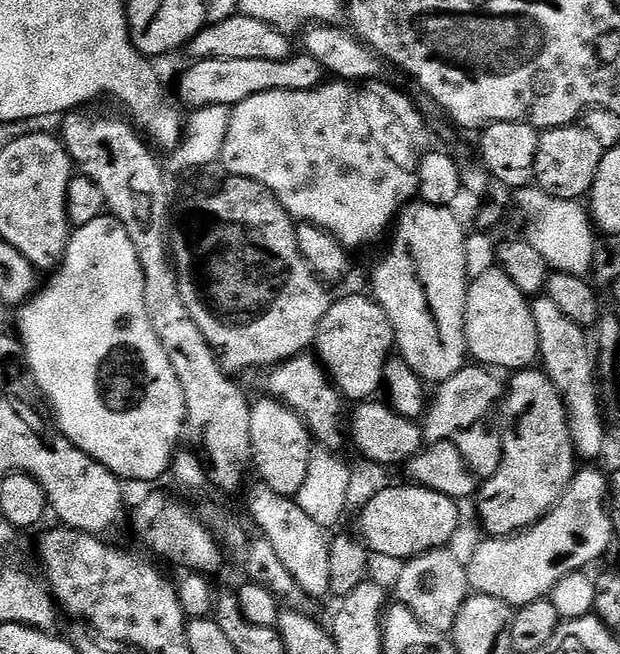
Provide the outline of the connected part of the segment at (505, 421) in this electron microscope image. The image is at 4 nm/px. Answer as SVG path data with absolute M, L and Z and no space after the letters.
M536 366L519 369L513 376L516 377L512 381L507 381L499 414L502 462L498 462L498 470L494 470L494 474L479 485L474 497L480 524L492 538L515 536L516 533L538 523L562 498L578 471L578 457L570 438L568 415L550 378Z

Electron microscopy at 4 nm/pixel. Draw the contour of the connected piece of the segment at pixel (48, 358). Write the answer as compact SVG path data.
M105 214L102 218L94 218L94 222L87 226L75 229L68 237L68 248L64 251L64 257L58 261L58 267L49 276L52 277L45 284L43 281L35 296L19 305L17 312L20 313L17 316L15 313L14 328L16 324L15 331L24 348L24 358L28 361L36 387L54 413L57 428L63 436L70 438L70 442L74 442L74 446L78 446L78 450L102 462L102 466L120 477L121 481L158 479L163 472L165 475L169 471L172 458L178 451L176 443L179 442L184 428L186 429L186 409L178 374L174 374L174 366L170 366L170 358L166 358L166 350L162 350L162 342L158 334L154 334L154 326L150 326L150 318L146 314L142 266L138 262L138 254L134 254L134 242L130 242L130 234L126 234L126 226L122 226L122 222L118 222L112 215Z

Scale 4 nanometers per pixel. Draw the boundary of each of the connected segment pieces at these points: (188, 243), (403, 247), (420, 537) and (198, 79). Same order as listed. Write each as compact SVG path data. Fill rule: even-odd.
M228 176L225 181L225 184L217 192L208 192L205 196L200 196L185 206L184 213L180 216L180 225L177 228L175 225L170 236L170 255L176 269L178 290L186 302L186 310L190 310L190 318L194 318L194 322L198 322L198 330L202 330L202 338L206 338L206 342L210 342L220 363L224 365L224 371L229 374L237 374L236 372L248 372L251 368L267 370L284 360L293 360L294 357L307 353L315 345L318 326L322 322L322 318L326 318L326 310L330 310L334 296L333 293L328 293L331 292L329 285L318 279L302 258L302 250L298 250L296 224L288 215L288 211L280 205L278 198L274 198L274 194L270 194L270 190L266 190L266 186L262 186L250 178Z
M423 202L407 204L394 221L384 257L372 268L370 292L376 303L382 306L382 310L386 310L386 318L390 318L390 326L396 335L395 347L398 349L399 359L405 360L414 374L418 374L421 380L432 386L439 386L442 381L454 378L454 374L465 368L469 359L464 333L470 283L464 245L466 229L460 225L459 218L452 211L451 207L439 208Z
M415 482L401 488L384 488L364 504L360 512L359 539L369 553L403 562L435 548L451 545L460 528L460 508L457 501Z
M293 54L282 62L210 58L197 60L189 65L180 76L181 101L179 100L179 103L188 110L210 106L222 106L231 110L238 102L246 102L246 98L254 98L254 94L266 94L266 90L314 90L326 80L323 66L307 54Z

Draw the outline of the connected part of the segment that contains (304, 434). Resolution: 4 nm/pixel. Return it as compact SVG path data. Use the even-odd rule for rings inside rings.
M263 398L264 400L255 401L250 410L250 442L252 443L252 464L254 472L274 494L296 497L298 490L302 490L302 482L306 479L306 470L310 467L310 458L314 451L314 441L312 433L308 431L308 425L304 419L292 408L287 408L281 400Z

